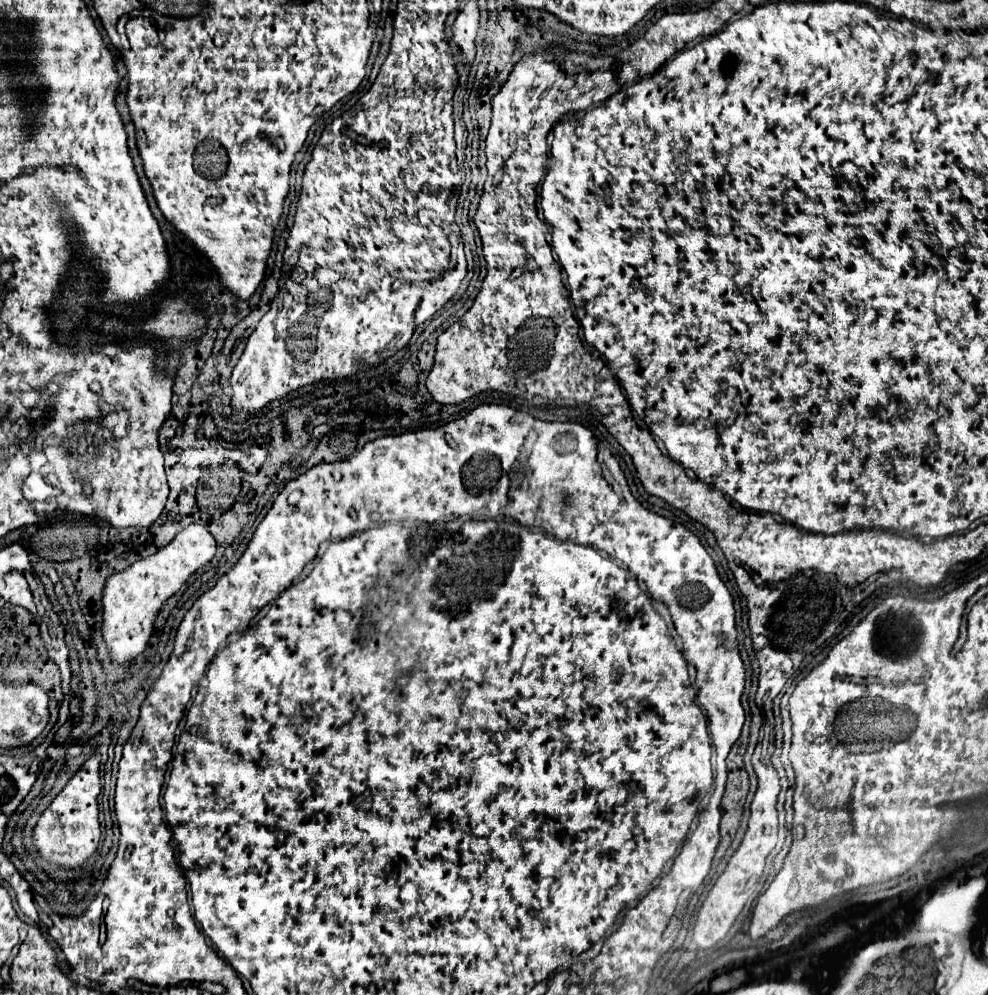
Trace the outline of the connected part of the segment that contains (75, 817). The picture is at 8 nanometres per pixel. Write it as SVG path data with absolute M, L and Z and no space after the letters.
M99 754L91 756L85 766L69 780L63 792L51 802L51 806L41 814L39 824L35 828L33 844L47 862L59 866L81 866L97 850L101 840L97 808L97 794L101 792L100 764Z

